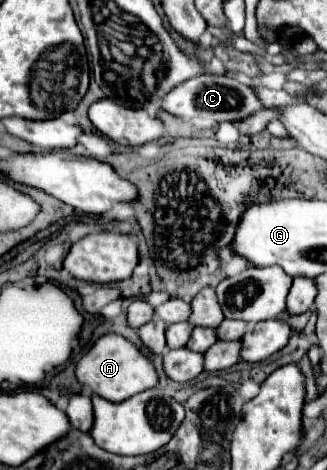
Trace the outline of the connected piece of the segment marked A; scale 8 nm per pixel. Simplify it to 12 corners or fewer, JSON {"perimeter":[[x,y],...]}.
{"perimeter":[[107,333],[79,359],[87,391],[121,403],[157,385],[153,363]]}

